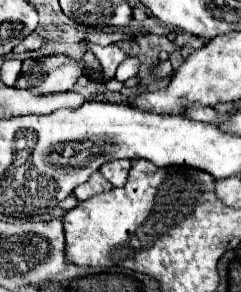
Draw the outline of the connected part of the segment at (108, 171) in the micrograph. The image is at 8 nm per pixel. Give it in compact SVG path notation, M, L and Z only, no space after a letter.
M118 159L118 161L110 161L110 163L102 165L102 167L100 167L100 173L102 173L114 187L124 187L130 167L132 167L132 161L128 161L128 159Z

